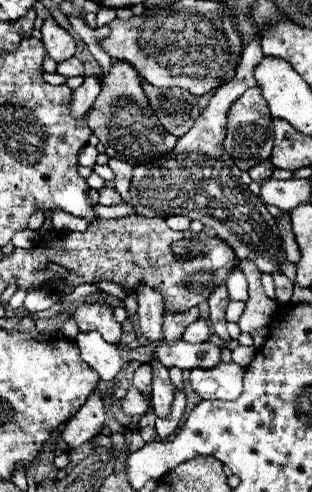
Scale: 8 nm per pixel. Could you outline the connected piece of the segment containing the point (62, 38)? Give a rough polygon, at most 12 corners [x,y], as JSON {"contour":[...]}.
{"contour":[[53,16],[41,28],[41,42],[55,60],[75,54],[73,36]]}

